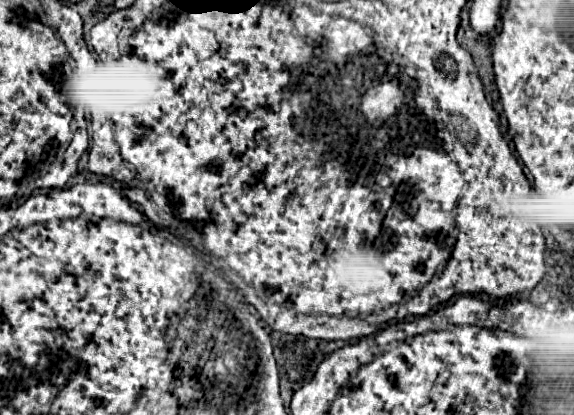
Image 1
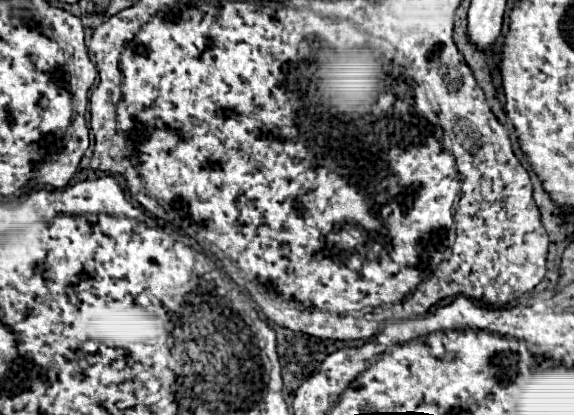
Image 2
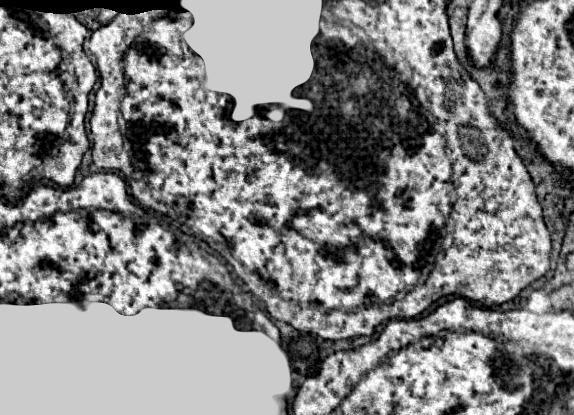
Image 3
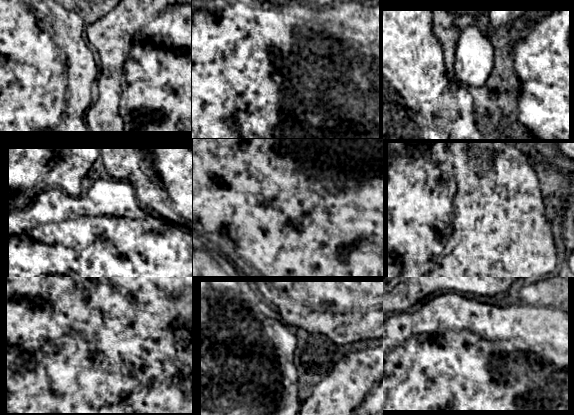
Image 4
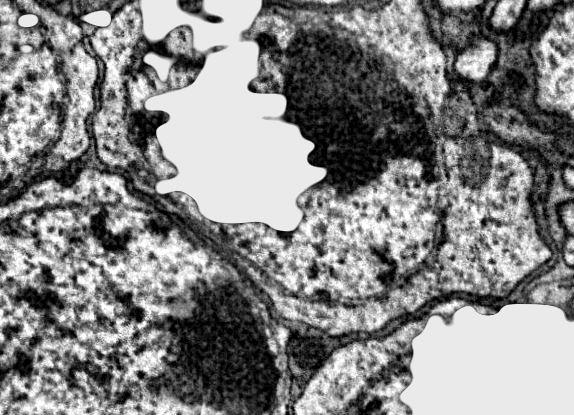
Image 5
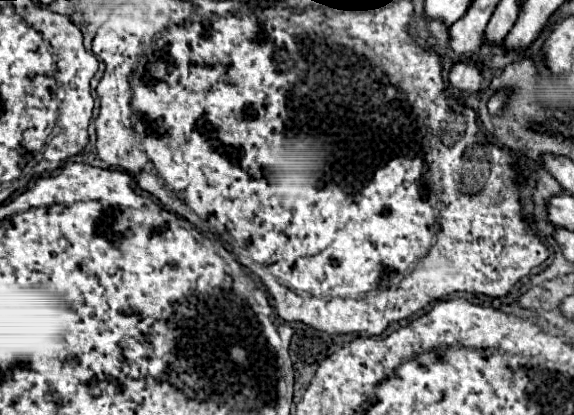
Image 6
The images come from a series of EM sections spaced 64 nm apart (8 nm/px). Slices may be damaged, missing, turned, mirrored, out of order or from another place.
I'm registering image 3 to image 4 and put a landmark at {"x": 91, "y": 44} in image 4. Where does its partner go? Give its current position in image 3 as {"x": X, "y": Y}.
{"x": 92, "y": 52}

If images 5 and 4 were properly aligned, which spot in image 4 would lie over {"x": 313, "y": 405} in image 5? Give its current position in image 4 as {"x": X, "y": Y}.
{"x": 323, "y": 410}

